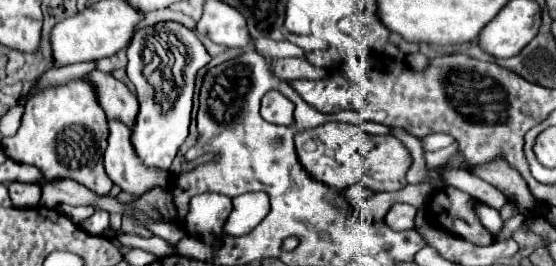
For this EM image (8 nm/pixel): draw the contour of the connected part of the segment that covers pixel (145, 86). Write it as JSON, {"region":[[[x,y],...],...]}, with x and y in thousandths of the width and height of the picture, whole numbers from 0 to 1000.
{"region":[[[300,83],[297,113],[317,128],[317,143],[331,165],[335,180],[335,203],[342,218],[342,233],[335,241],[331,256],[331,316],[320,346],[320,376],[313,383],[313,398],[295,421],[288,406],[288,391],[277,383],[277,331],[270,331],[263,286],[255,278],[255,188],[259,188],[259,158],[263,158],[263,113],[248,113],[230,173],[230,293],[234,308],[245,323],[245,361],[248,361],[248,391],[252,391],[252,414],[248,414],[248,436],[245,436],[245,459],[237,474],[237,549],[248,579],[248,594],[255,594],[255,609],[263,624],[273,624],[273,632],[288,632],[288,639],[302,639],[309,602],[317,594],[327,534],[335,526],[338,511],[338,474],[342,474],[342,421],[345,421],[345,353],[349,353],[349,293],[353,293],[353,271],[371,248],[378,233],[378,203],[371,195],[371,180],[363,173],[363,158],[331,98],[317,90],[317,83]]]}

